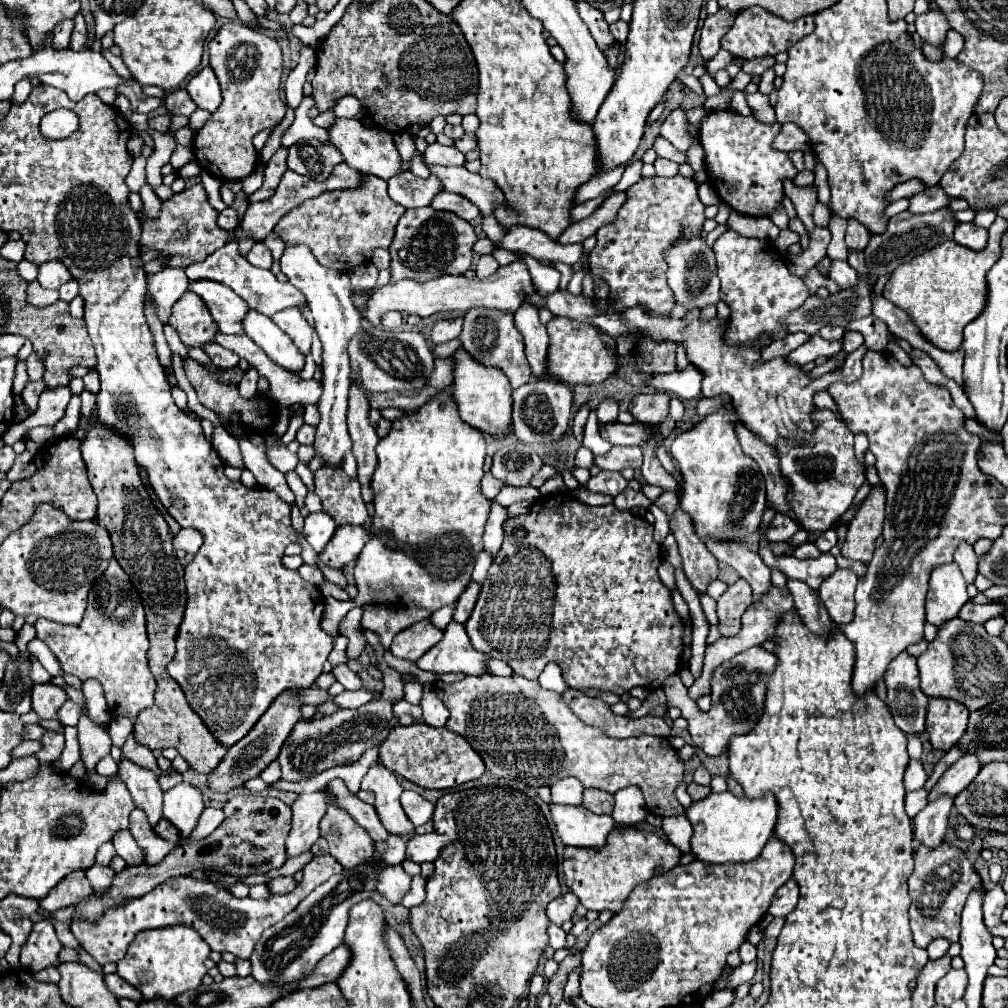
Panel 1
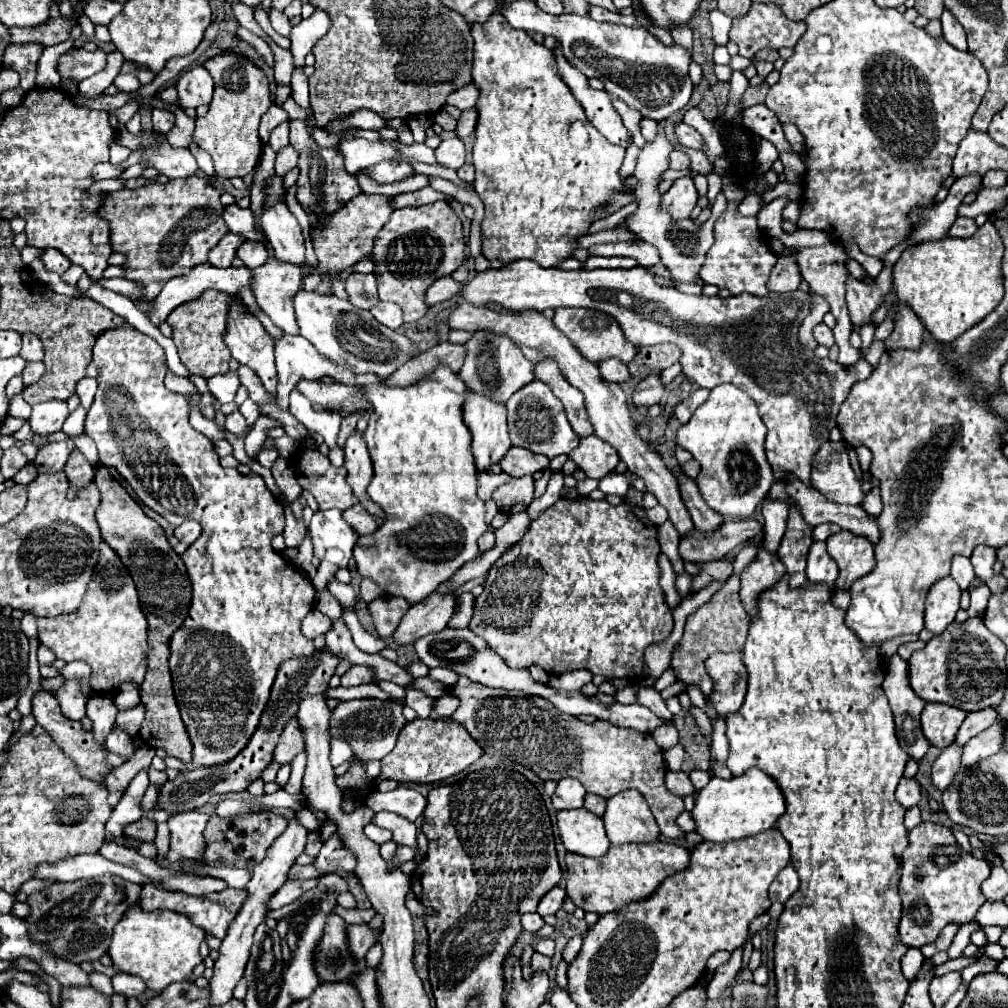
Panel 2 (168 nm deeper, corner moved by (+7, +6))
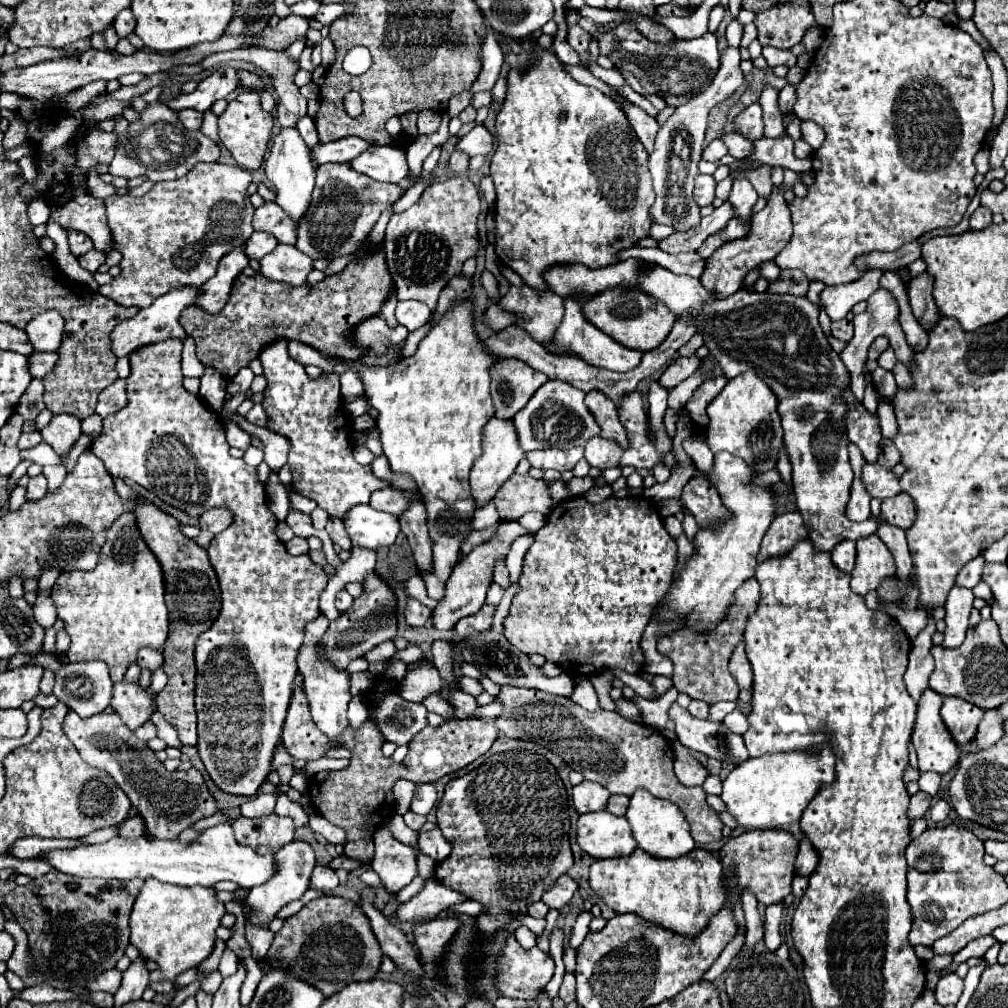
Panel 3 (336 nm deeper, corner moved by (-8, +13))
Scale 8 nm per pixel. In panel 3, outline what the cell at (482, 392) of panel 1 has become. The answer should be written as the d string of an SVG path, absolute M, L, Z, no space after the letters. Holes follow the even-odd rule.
M493 417L485 429L483 429L483 455L475 461L473 469L471 469L471 489L475 495L475 501L481 505L485 505L489 499L495 497L497 489L513 475L515 467L519 465L519 461L525 457L525 451L519 445L519 437L517 437L517 429L513 425L511 419L499 419Z

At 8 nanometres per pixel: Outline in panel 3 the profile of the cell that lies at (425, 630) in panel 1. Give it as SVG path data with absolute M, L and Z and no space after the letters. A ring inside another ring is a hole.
M503 521L495 533L495 537L485 543L475 547L469 555L465 555L453 569L447 585L445 585L445 597L437 603L437 607L431 613L431 623L435 629L439 631L449 631L455 627L455 623L467 615L475 615L479 611L479 607L485 603L485 593L487 587L493 579L493 563L497 557L505 557L509 551L509 545L513 543L515 537L525 535L527 531L517 523L517 521Z

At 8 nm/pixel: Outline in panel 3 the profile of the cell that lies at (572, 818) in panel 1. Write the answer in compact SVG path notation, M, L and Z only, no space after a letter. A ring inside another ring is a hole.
M607 809L579 815L577 843L595 859L629 855L637 847L627 819L611 815Z

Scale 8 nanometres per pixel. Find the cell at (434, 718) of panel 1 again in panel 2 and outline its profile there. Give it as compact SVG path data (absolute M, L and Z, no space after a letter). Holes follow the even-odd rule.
M446 694L446 696L442 696L442 698L438 698L436 700L436 704L434 704L434 718L450 718L454 712L456 712L456 708L460 706L460 700L458 700L458 696L454 696L454 694Z

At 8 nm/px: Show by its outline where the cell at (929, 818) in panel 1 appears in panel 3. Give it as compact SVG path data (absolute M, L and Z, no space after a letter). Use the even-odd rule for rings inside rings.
M995 709L985 711L985 717L981 719L979 727L977 727L977 735L971 739L971 743L963 749L967 755L987 749L993 743L997 743L1003 737L1003 719L995 713Z

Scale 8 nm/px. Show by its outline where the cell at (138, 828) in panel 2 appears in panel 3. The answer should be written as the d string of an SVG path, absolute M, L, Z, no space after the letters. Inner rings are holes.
M139 815L127 819L127 821L121 823L121 827L119 827L119 835L121 835L121 837L127 837L127 839L135 839L135 837L145 835L145 821L139 819Z

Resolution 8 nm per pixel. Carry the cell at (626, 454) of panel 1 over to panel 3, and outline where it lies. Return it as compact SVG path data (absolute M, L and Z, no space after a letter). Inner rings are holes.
M593 437L587 445L585 445L585 459L589 461L591 467L597 469L611 469L611 467L619 467L621 455L623 455L623 447L613 441L613 439L603 439L603 437Z

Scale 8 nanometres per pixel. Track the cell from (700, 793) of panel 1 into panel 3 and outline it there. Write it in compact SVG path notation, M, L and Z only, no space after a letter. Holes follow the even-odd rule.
M675 741L673 749L675 749L675 775L677 775L677 779L687 787L701 785L705 781L705 777L709 775L707 769L691 755L691 751L687 751L687 747L681 747L679 741Z

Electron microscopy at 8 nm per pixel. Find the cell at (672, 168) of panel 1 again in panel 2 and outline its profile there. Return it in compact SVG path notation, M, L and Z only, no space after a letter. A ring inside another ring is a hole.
M674 150L670 156L670 168L672 170L688 170L690 168L688 154L684 150Z

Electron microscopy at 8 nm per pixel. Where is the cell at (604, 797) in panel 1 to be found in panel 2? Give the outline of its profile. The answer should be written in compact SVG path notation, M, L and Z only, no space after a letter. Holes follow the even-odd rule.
M588 794L586 800L584 800L584 808L594 812L596 816L602 816L604 810L606 810L606 800L602 796L596 796L596 794Z

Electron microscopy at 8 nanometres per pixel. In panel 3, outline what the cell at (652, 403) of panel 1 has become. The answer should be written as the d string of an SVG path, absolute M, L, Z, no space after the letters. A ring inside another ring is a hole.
M695 355L673 359L673 361L667 365L667 369L661 373L659 385L661 385L663 389L673 389L673 387L679 385L681 381L685 381L689 375L693 375L693 373L697 371L699 363L701 363L701 359L695 357Z

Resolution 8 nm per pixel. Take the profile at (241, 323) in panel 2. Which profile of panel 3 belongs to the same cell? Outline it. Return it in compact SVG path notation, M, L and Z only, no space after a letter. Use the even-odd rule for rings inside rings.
M275 339L269 345L265 345L259 353L259 361L263 365L263 373L267 377L267 387L265 387L265 401L263 407L269 415L269 429L275 433L285 435L291 441L291 453L289 453L289 467L293 473L293 487L297 493L317 501L321 509L325 509L329 515L343 517L347 509L351 509L357 503L369 503L369 497L373 491L387 487L383 479L375 479L371 475L369 465L359 465L353 457L353 431L349 425L349 419L343 419L339 411L341 405L341 393L339 393L339 375L331 373L329 377L323 375L321 379L309 379L303 365L293 361L287 351L287 341L285 339Z

